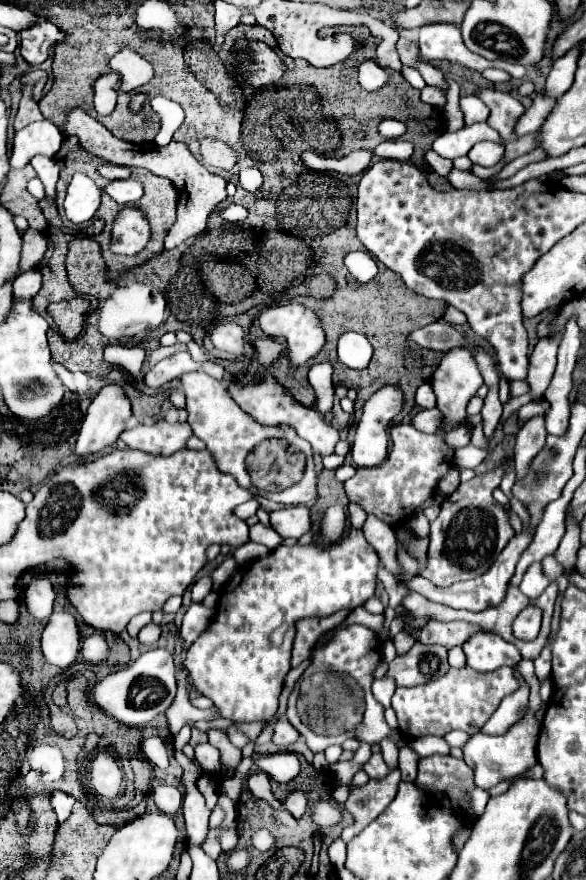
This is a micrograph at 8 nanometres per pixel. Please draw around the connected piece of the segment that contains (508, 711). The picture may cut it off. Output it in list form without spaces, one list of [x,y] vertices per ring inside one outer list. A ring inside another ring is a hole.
[[[515,668],[515,676],[517,676],[517,680],[521,682],[521,688],[517,690],[517,692],[513,692],[511,696],[507,696],[501,704],[499,704],[499,708],[495,710],[495,714],[485,722],[485,726],[483,726],[483,734],[491,734],[491,736],[495,736],[495,734],[505,734],[525,712],[525,708],[527,708],[527,700],[529,700],[529,688],[527,688],[527,684],[523,682],[523,678],[519,676],[519,668]]]

